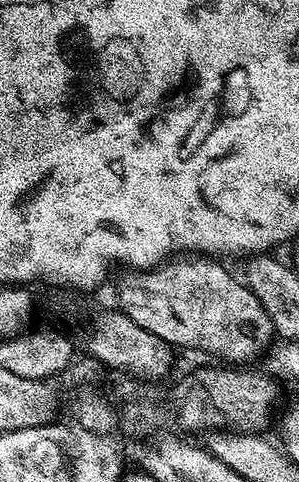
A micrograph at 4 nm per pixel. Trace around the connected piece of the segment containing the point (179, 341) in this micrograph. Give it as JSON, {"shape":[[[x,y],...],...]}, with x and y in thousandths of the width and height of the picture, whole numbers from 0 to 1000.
{"shape":[[[589,531],[548,539],[515,560],[428,558],[415,566],[425,571],[398,585],[395,641],[425,651],[445,672],[472,672],[485,689],[538,697],[538,705],[552,705],[579,722],[629,718],[639,726],[669,726],[679,734],[706,732],[719,743],[749,743],[742,749],[759,755],[826,751],[866,732],[876,737],[910,716],[913,683],[873,624],[860,622],[860,614],[816,583],[796,575],[786,579],[742,550],[756,552],[706,531]]]}

